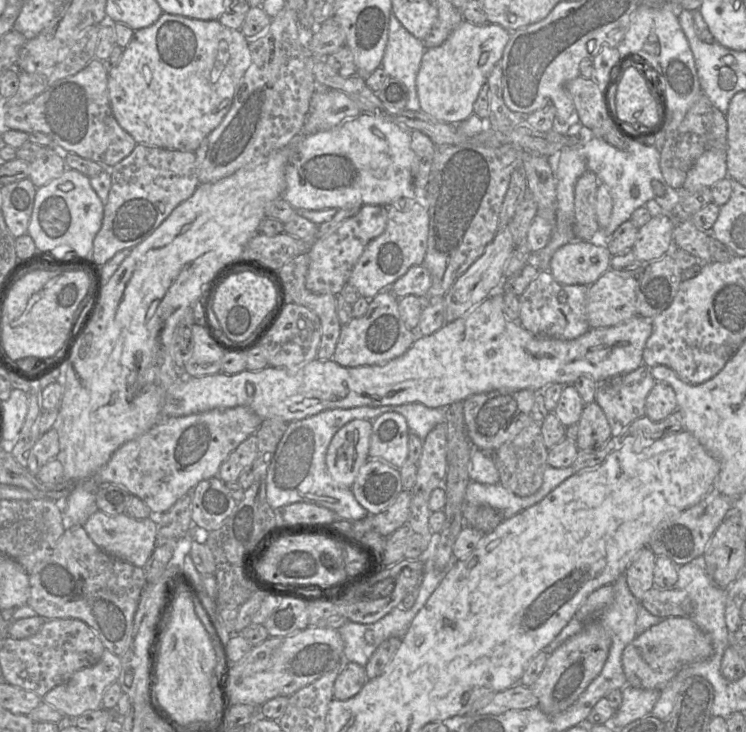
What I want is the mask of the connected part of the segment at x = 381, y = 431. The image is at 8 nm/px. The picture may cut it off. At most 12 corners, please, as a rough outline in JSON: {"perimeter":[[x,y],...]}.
{"perimeter":[[403,415],[371,421],[369,458],[400,468],[410,430]]}

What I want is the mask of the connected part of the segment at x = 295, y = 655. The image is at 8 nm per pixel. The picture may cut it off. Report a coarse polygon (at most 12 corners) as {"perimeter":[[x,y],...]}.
{"perimeter":[[337,629],[269,637],[223,680],[226,709],[290,696],[337,666]]}

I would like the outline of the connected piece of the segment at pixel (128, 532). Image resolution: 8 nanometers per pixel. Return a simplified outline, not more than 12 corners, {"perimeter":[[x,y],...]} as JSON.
{"perimeter":[[98,510],[83,528],[101,550],[138,567],[157,546],[149,517]]}

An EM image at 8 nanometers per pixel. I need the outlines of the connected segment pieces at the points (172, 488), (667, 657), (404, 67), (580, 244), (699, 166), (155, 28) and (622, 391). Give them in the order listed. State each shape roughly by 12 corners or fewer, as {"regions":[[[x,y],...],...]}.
{"regions":[[[247,406],[162,417],[91,478],[170,509],[263,419]],[[669,617],[622,653],[627,683],[661,690],[712,653],[691,617]],[[392,14],[381,68],[420,111],[416,77],[426,50]],[[573,240],[548,271],[566,285],[591,285],[610,269],[602,241]],[[726,148],[704,152],[683,183],[689,192],[728,177]],[[162,13],[108,76],[137,144],[194,152],[228,113],[249,39]],[[651,368],[598,382],[594,401],[612,436],[646,415]]]}

